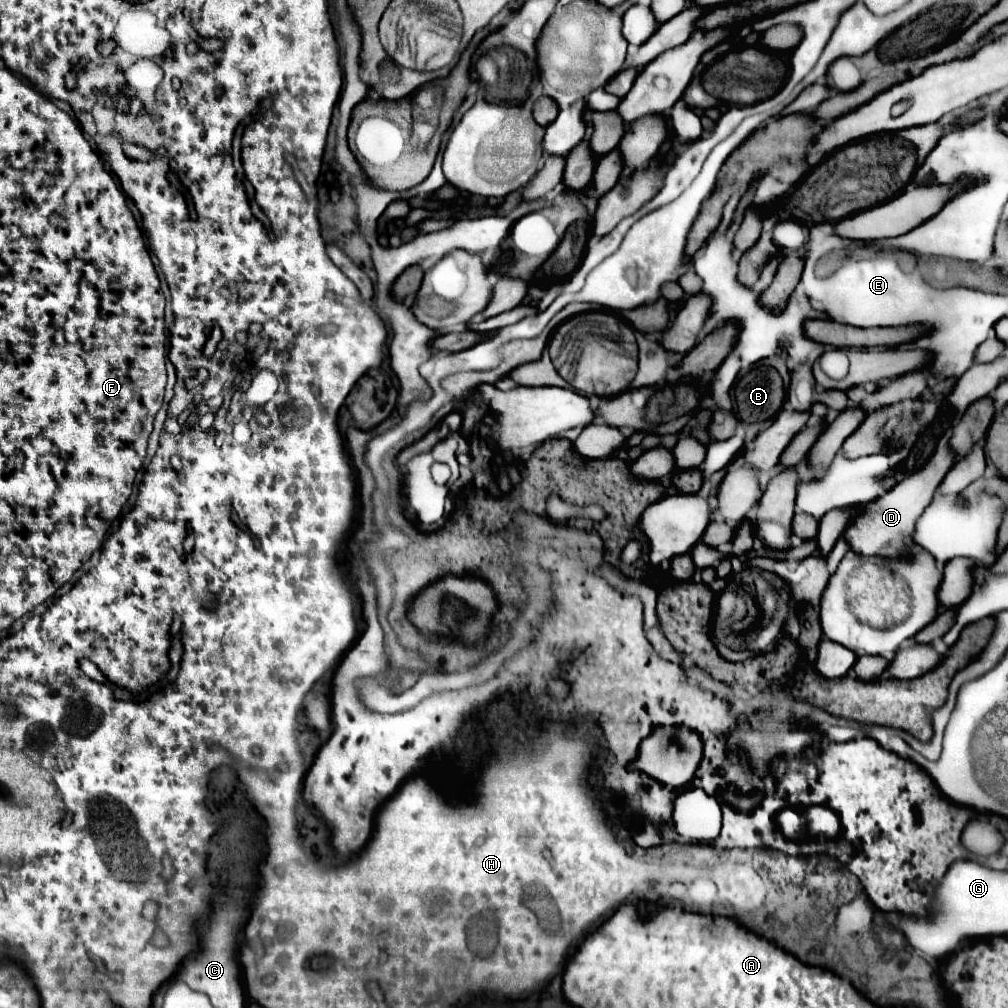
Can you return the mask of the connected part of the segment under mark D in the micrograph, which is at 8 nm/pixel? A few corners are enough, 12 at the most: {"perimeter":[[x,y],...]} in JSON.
{"perimeter":[[944,447],[852,521],[858,555],[896,557],[954,465]]}

